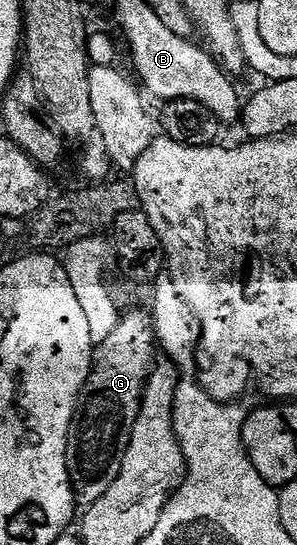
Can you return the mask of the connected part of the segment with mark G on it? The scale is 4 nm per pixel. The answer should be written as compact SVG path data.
M148 308L133 309L130 313L121 313L115 331L111 331L111 336L103 339L103 343L96 345L93 350L93 365L89 368L89 378L77 400L77 412L71 419L67 439L67 471L73 484L73 492L82 506L88 507L103 499L103 495L107 495L107 487L115 483L119 467L123 467L123 455L131 443L131 431L135 431L135 419L139 419L145 384L155 364L153 345L155 349L157 344L152 312Z

